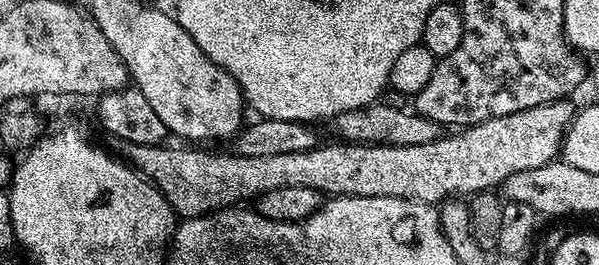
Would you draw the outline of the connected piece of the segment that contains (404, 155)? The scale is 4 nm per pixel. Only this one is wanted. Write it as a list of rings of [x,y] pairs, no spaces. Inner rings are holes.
[[[560,98],[557,102],[548,102],[547,104],[539,104],[535,108],[527,108],[523,112],[511,112],[507,116],[499,116],[498,118],[488,118],[482,122],[474,122],[458,132],[448,137],[442,136],[431,140],[427,144],[407,144],[406,146],[390,146],[388,144],[362,144],[360,142],[346,142],[344,140],[336,140],[330,146],[325,144],[318,144],[313,150],[307,152],[283,152],[279,156],[243,156],[236,152],[230,154],[220,154],[217,150],[192,150],[189,146],[167,146],[168,144],[160,145],[130,145],[128,147],[128,157],[148,177],[152,178],[162,190],[165,191],[170,202],[178,211],[181,210],[185,216],[208,216],[219,210],[227,210],[236,207],[238,204],[245,204],[250,200],[255,200],[261,195],[274,190],[275,188],[289,188],[298,184],[303,184],[303,188],[315,188],[321,191],[325,196],[340,196],[346,194],[347,196],[355,196],[362,198],[363,196],[395,196],[396,198],[406,198],[407,200],[415,200],[416,202],[427,202],[430,204],[440,204],[447,201],[448,198],[454,196],[472,196],[482,192],[492,191],[494,188],[500,187],[507,180],[507,176],[515,176],[515,172],[527,172],[527,168],[543,168],[543,164],[548,162],[558,161],[559,155],[562,153],[565,145],[565,134],[569,131],[569,126],[573,123],[573,118],[576,117],[579,111],[578,104],[573,103],[569,98]]]

